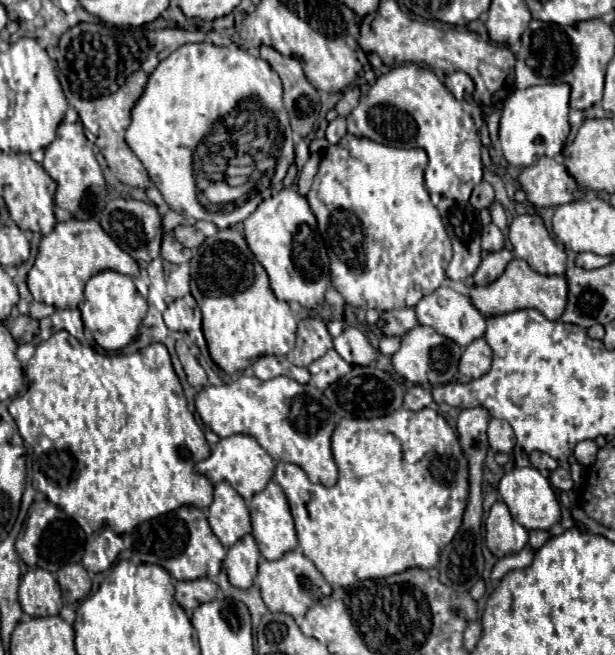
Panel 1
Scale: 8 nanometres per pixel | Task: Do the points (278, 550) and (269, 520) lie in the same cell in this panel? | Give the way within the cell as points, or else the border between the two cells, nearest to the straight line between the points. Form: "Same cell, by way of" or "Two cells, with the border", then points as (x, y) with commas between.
Same cell, by way of (275, 535)

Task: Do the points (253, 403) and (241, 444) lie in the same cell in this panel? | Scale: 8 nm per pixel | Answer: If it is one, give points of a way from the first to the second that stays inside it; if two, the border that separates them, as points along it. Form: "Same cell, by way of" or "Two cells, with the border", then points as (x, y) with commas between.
Two cells, with the border (221, 438), (231, 437), (235, 434), (250, 435), (250, 437), (254, 437), (258, 441), (262, 449), (276, 463)

